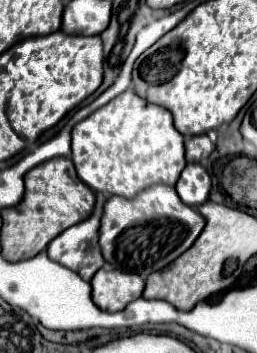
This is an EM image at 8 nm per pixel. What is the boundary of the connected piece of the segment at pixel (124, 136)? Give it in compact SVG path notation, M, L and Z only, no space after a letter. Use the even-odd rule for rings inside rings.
M126 89L110 103L94 111L90 117L80 121L72 129L72 161L76 165L78 177L94 191L122 195L122 197L136 197L140 191L148 189L150 185L176 185L180 171L184 169L184 137L176 131L172 123L172 113L160 105L146 103L142 97L136 95L134 89Z

